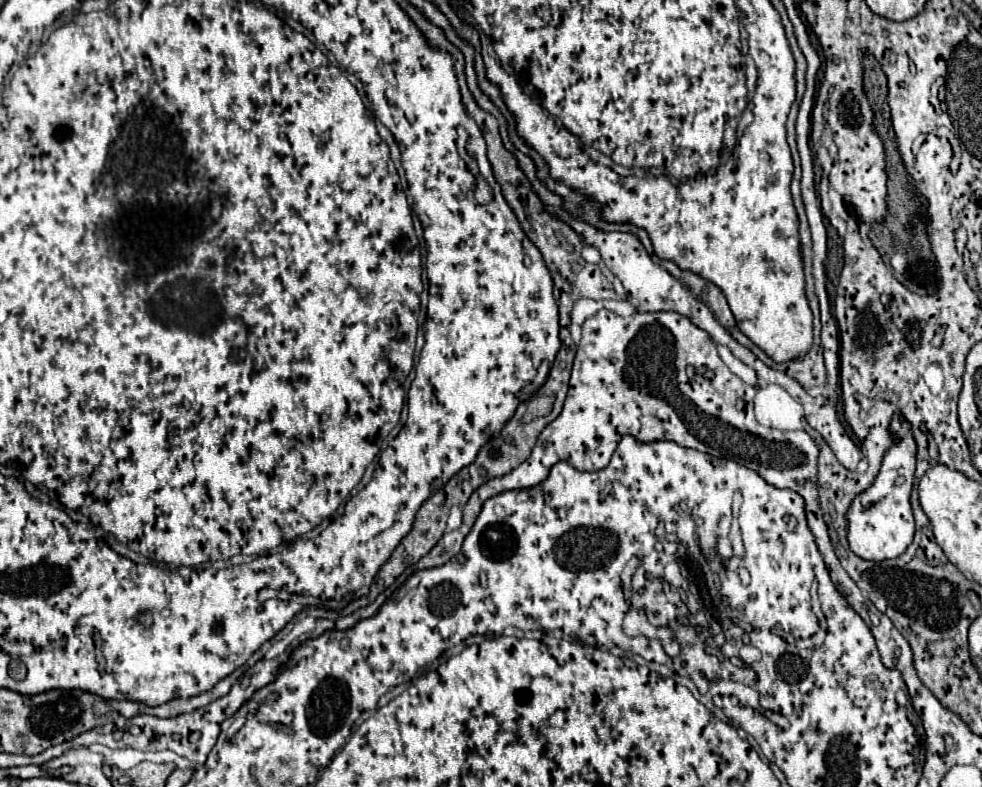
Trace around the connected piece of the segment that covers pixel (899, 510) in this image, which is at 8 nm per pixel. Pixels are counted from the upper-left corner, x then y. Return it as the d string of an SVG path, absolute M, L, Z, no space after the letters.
M902 431L898 441L886 451L876 481L860 493L848 509L848 543L850 549L872 561L892 559L902 555L914 537L914 515L910 507L910 491L916 469L916 441L912 431Z

